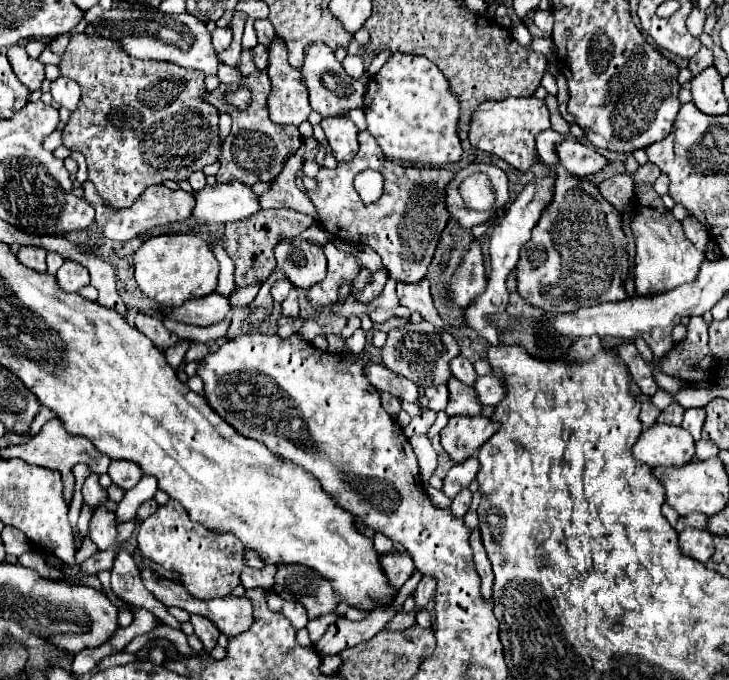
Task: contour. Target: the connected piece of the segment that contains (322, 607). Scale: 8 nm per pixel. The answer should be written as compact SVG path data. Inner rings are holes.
M278 566L272 590L284 600L298 600L306 610L308 618L334 612L338 600L328 580L316 576L310 568L300 566Z

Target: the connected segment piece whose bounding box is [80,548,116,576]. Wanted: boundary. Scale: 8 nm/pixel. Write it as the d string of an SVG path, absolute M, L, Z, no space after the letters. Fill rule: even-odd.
M104 550L104 552L96 552L94 556L90 556L86 562L80 564L80 570L94 576L98 574L100 570L112 570L112 562L114 562L114 556L116 556L116 550Z

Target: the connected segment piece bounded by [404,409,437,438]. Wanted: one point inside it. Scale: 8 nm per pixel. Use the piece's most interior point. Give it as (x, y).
(420, 424)

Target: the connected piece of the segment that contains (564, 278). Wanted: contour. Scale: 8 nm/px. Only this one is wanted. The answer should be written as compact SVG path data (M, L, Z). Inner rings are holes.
M562 166L556 168L556 174L558 180L554 188L554 198L544 208L538 224L532 228L532 238L528 240L528 244L524 244L520 252L520 262L516 266L520 296L524 296L524 300L542 308L544 312L558 314L576 312L582 306L626 300L628 294L624 290L624 280L628 274L628 254L624 248L626 236L622 232L620 212L600 196L596 184L574 178L572 174L564 172Z

